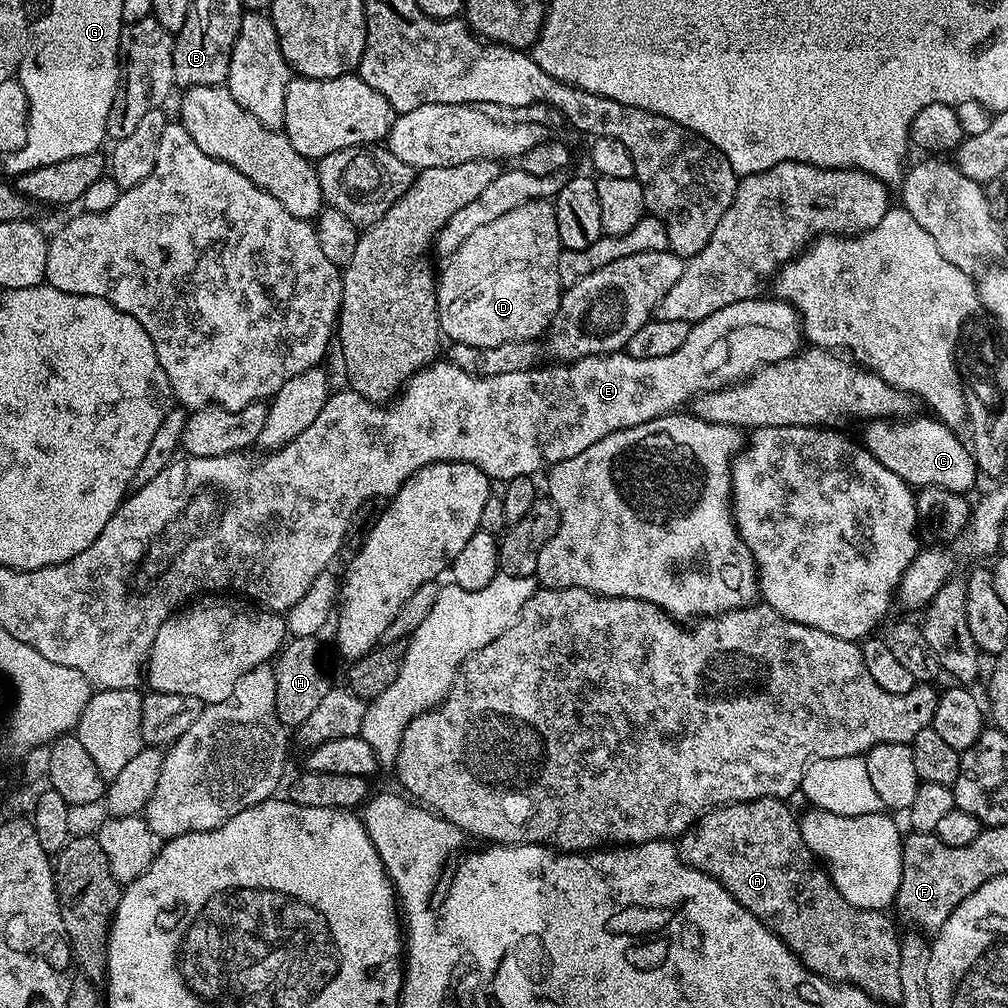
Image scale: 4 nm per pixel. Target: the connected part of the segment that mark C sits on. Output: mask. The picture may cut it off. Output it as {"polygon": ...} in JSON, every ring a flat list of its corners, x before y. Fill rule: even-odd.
{"polygon":[[913,415,911,418,869,420,863,425,862,443,874,454,886,470,894,470,913,489,945,488,951,492,968,494,976,484,978,469,971,447,956,437,957,433,931,415]]}

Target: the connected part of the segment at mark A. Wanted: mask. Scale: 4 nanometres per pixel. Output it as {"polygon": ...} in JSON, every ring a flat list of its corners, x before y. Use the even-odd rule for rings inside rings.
{"polygon":[[767,796,761,800,747,800,746,802,725,804,719,808,713,808,712,811,705,812,704,815,699,816,684,831,684,835,679,837,678,847,680,849,680,859,683,863,690,865,692,868,697,868,707,876,714,877,736,901,742,906,746,906,746,910,750,910,750,914,754,914,754,918,761,920,764,925,772,929,776,935,780,936,784,945,814,974,818,974,827,980,833,980,836,984,853,984,855,988,861,988,866,994,870,994,875,1000,879,1000,881,1005,899,1005,900,999,902,998,902,982,898,975,900,941,902,939,901,933,896,933,896,928,892,925,891,918,884,916,888,914,880,910,859,908,850,902,846,902,846,898,842,898,842,894,838,894,838,890,834,886,834,882,829,878,827,871,822,867,820,861,813,856,811,850,806,846,806,842,802,842,800,822,797,813,785,801,771,800]]}

